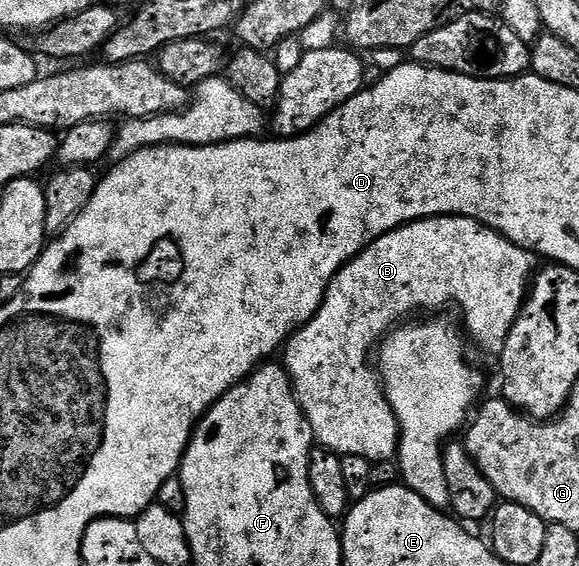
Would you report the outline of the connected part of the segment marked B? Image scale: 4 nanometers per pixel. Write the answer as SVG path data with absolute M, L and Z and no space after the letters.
M438 215L432 219L418 219L415 223L407 223L403 227L398 227L381 237L377 237L377 241L369 244L359 256L349 260L335 274L333 281L329 285L329 289L325 293L325 297L321 301L321 309L317 309L315 316L300 331L295 332L287 340L281 351L281 356L283 355L283 359L281 358L282 366L287 369L287 375L291 379L291 388L295 391L295 396L301 405L304 417L309 421L314 442L318 446L324 447L327 451L335 452L340 457L344 455L356 455L357 457L365 457L371 463L392 462L399 454L399 422L389 405L387 392L383 390L383 384L377 374L376 368L373 366L373 352L376 350L377 344L392 329L400 326L404 321L410 320L414 316L411 315L414 311L439 313L442 312L439 311L442 307L447 307L450 303L456 303L463 310L464 324L462 323L462 326L465 328L470 342L472 339L487 355L492 355L492 357L502 355L505 349L505 341L509 337L509 329L513 329L513 325L517 321L517 317L521 313L521 309L529 294L529 284L533 279L531 266L535 262L537 262L537 259L532 252L527 251L524 247L518 247L513 241L506 239L499 231L489 229L485 224L478 223L476 219L466 219L460 215Z

